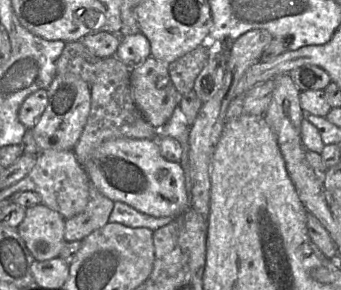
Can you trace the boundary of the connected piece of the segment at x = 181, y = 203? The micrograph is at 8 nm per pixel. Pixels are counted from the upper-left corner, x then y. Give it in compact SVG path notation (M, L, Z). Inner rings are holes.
M117 138L105 141L85 165L91 185L113 202L123 202L153 217L179 216L189 207L186 176L180 162L170 162L160 153L155 139Z

